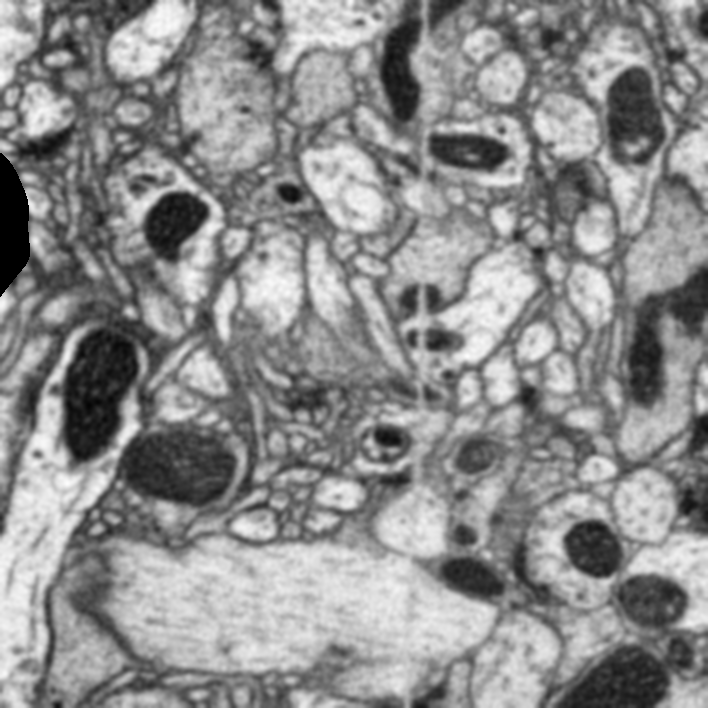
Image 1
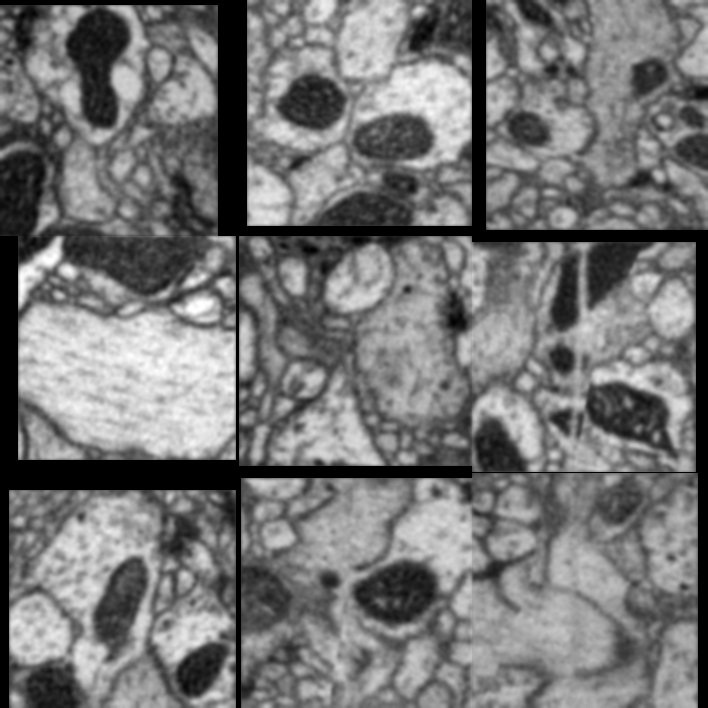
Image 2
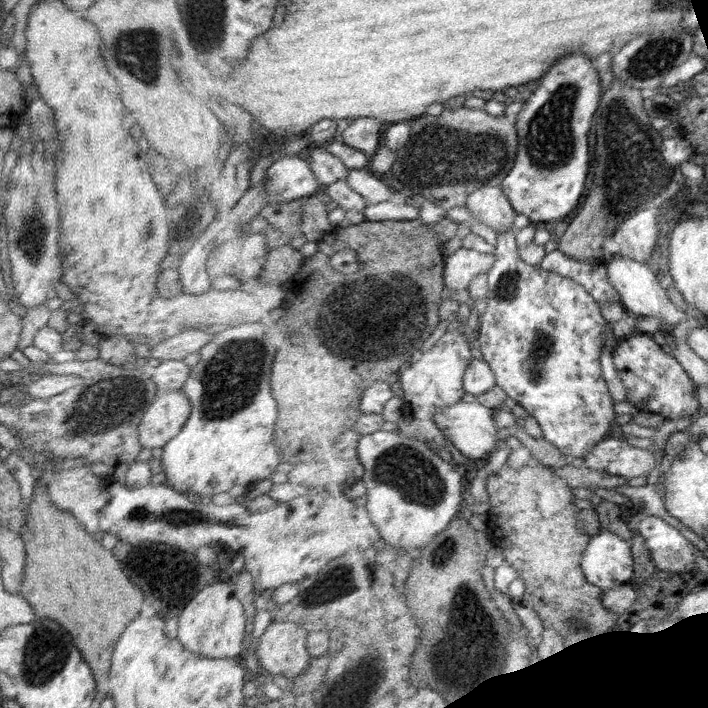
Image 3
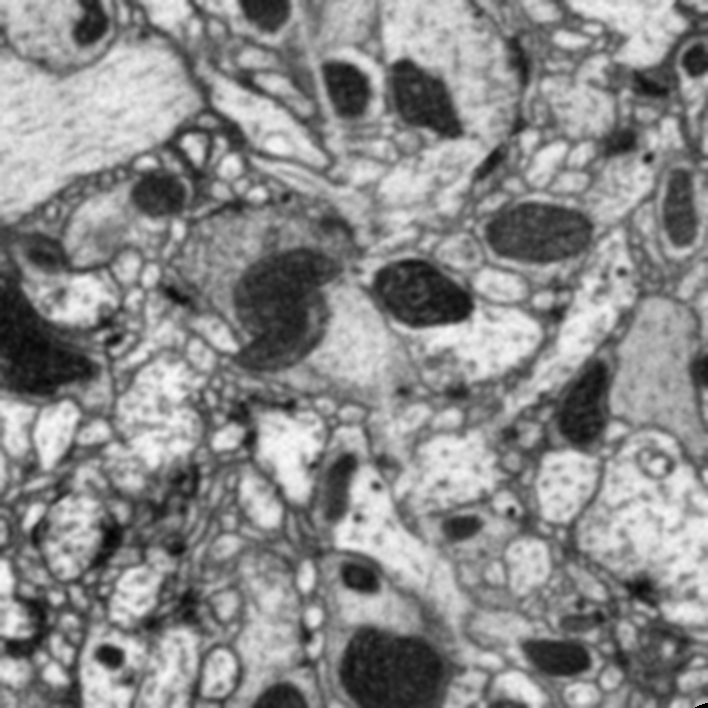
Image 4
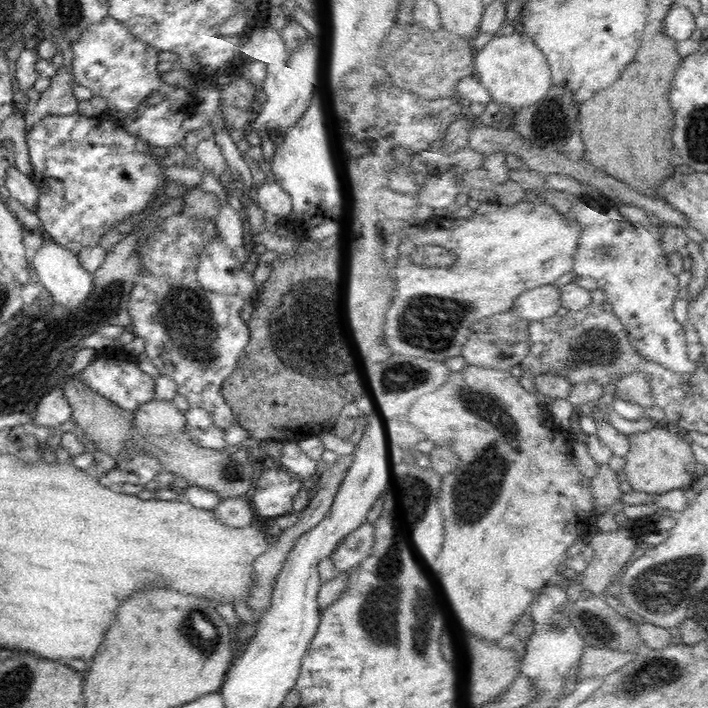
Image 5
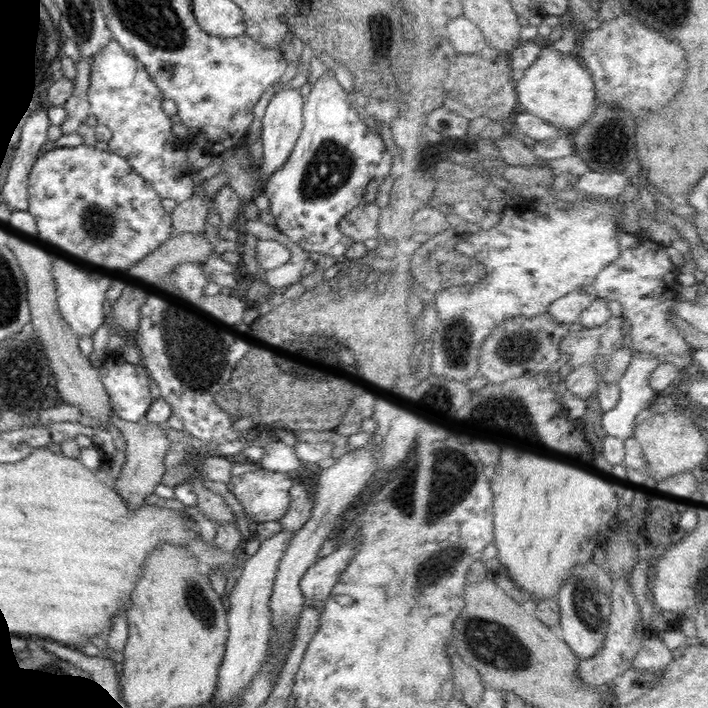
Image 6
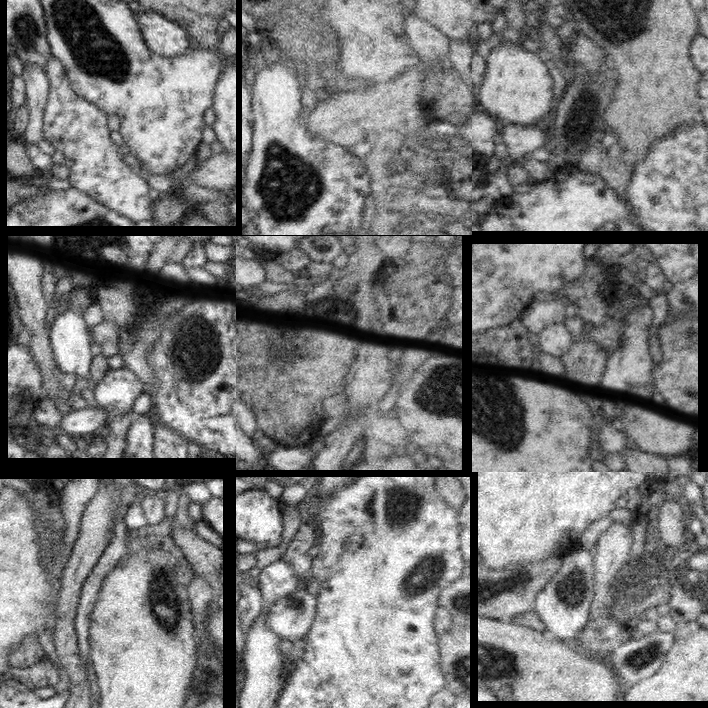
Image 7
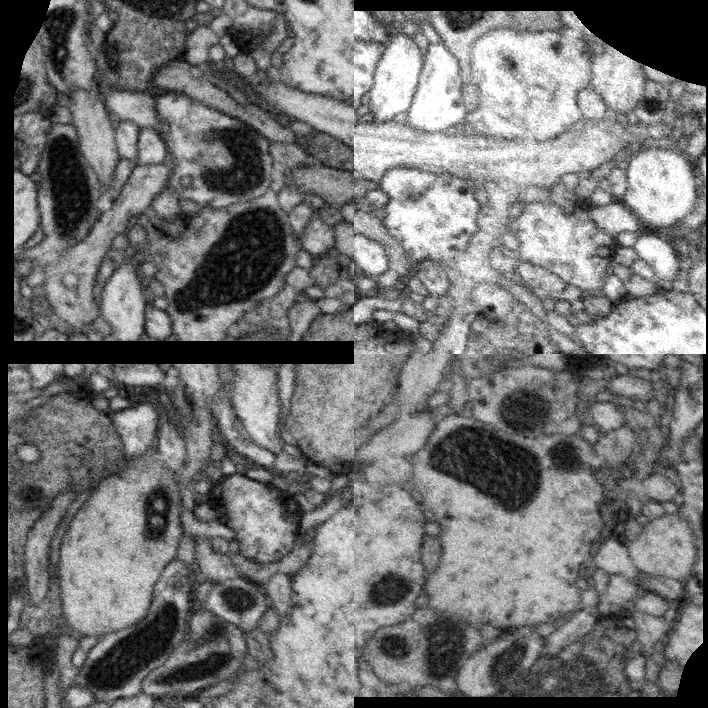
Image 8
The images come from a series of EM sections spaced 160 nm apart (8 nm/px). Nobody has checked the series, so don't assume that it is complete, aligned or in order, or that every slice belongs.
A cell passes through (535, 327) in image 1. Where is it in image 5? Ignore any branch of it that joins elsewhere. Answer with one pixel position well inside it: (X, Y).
(544, 302)

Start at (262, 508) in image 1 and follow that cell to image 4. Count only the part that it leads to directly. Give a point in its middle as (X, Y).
(192, 143)

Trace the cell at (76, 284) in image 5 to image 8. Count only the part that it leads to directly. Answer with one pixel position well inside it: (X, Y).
(122, 302)

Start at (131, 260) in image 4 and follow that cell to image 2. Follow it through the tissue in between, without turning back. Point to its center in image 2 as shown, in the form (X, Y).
(80, 195)

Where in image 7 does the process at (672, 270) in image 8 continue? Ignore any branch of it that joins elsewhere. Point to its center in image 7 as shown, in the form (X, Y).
(520, 139)

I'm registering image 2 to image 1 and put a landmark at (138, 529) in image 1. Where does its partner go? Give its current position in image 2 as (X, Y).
(85, 308)

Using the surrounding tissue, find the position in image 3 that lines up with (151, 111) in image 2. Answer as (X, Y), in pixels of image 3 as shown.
(471, 320)

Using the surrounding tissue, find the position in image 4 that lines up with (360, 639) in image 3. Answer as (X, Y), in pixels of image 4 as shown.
(464, 590)

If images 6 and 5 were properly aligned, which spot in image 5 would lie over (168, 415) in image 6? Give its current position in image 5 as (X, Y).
(171, 408)

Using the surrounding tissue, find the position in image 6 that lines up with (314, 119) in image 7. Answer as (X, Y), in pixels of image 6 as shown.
(358, 101)

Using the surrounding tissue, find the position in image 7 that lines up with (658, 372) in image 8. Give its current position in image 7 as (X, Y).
(586, 277)

